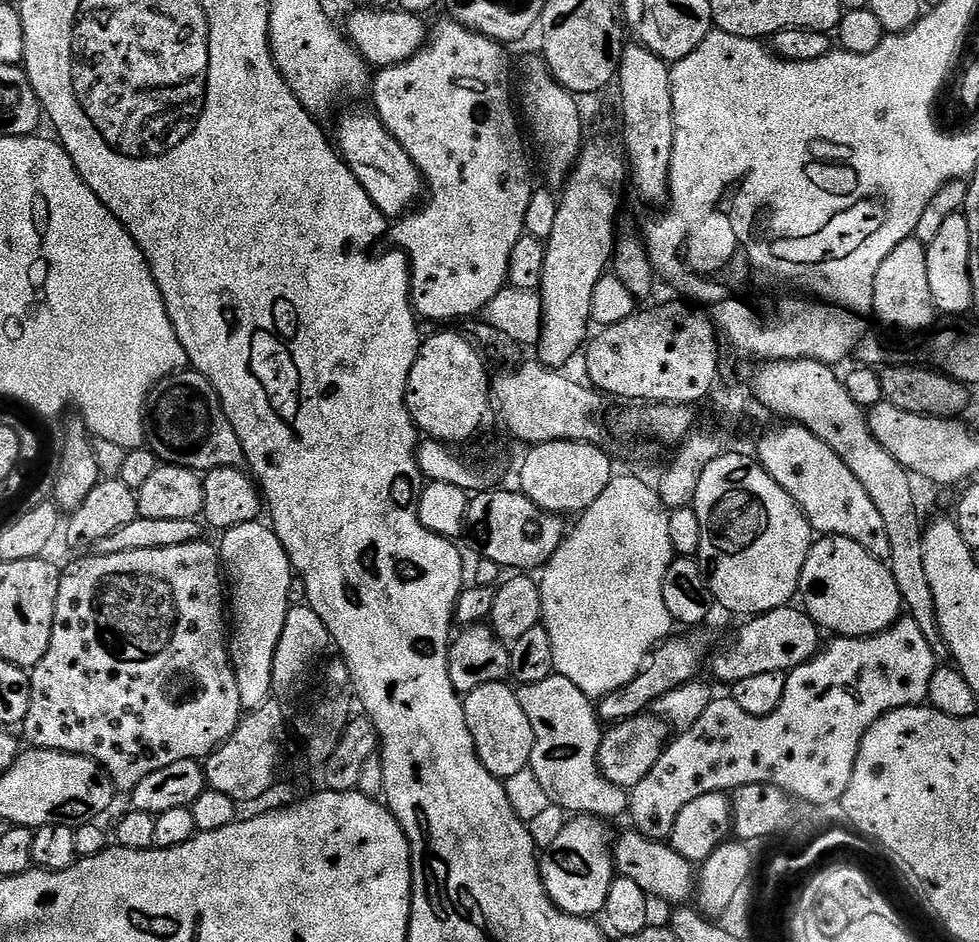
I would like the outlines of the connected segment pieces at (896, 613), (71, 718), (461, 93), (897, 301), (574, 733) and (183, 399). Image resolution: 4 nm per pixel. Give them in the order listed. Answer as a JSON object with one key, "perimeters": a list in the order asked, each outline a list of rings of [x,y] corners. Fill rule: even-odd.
{"perimeters":[[[[820,536],[813,543],[806,558],[806,566],[802,566],[798,596],[799,599],[804,599],[803,611],[816,623],[817,629],[825,633],[832,632],[828,634],[836,636],[873,636],[878,632],[885,632],[891,624],[901,619],[905,611],[898,582],[894,582],[894,574],[887,563],[858,546],[858,542],[841,536]]],[[[203,539],[186,542],[186,546],[162,546],[162,550],[126,550],[126,554],[84,554],[81,560],[63,569],[58,586],[58,602],[54,606],[54,626],[46,658],[31,669],[32,693],[30,710],[22,725],[23,739],[34,748],[49,748],[90,758],[107,770],[117,793],[130,794],[146,774],[174,766],[174,762],[203,761],[215,748],[225,744],[242,719],[238,682],[229,656],[226,624],[226,580],[222,575],[221,556],[217,545],[204,544]]],[[[447,18],[441,20],[441,24],[433,32],[431,29],[424,47],[417,56],[407,60],[404,64],[394,64],[390,68],[379,69],[370,84],[370,97],[372,96],[373,104],[371,107],[375,115],[379,116],[381,122],[384,123],[384,129],[394,138],[398,138],[406,154],[410,154],[410,158],[424,175],[427,192],[426,199],[423,201],[424,208],[417,207],[407,213],[397,223],[401,224],[397,228],[395,225],[390,232],[390,236],[400,243],[397,244],[399,251],[407,254],[408,264],[412,267],[412,307],[415,308],[417,317],[421,321],[464,320],[467,316],[474,315],[475,312],[476,315],[483,313],[487,304],[506,287],[510,270],[510,254],[514,254],[514,246],[518,246],[518,238],[526,235],[524,231],[526,206],[530,206],[530,198],[534,191],[532,168],[528,165],[528,152],[524,149],[524,140],[520,137],[520,124],[516,121],[518,108],[514,103],[514,68],[512,72],[512,60],[508,57],[509,49],[497,40],[491,40],[482,34],[472,32],[466,26],[456,24],[453,20]]],[[[918,239],[903,240],[878,266],[878,278],[874,278],[875,319],[880,319],[888,328],[896,332],[924,332],[933,327],[938,313],[930,294],[930,273],[926,271],[925,244]],[[928,328],[928,329],[927,329]]],[[[552,675],[542,678],[542,682],[519,685],[516,697],[522,702],[522,710],[526,710],[526,718],[530,718],[530,726],[534,730],[534,750],[530,770],[542,782],[542,790],[550,798],[557,809],[565,808],[568,814],[594,816],[605,822],[612,822],[615,816],[624,816],[628,810],[629,793],[623,788],[614,786],[602,774],[600,769],[600,738],[602,721],[598,715],[597,705],[593,697],[582,694],[570,678]]],[[[181,370],[155,384],[144,404],[144,439],[157,461],[207,474],[216,468],[240,468],[245,463],[242,442],[226,418],[212,383],[195,370]]]]}

